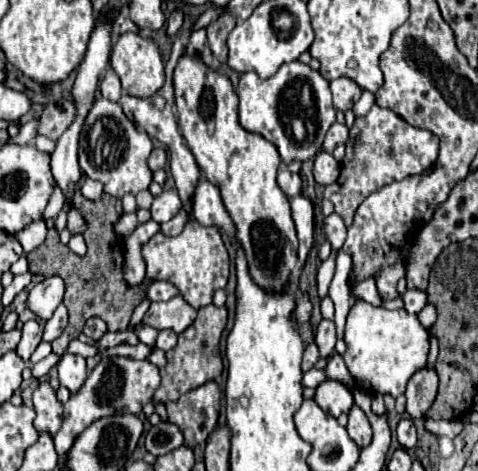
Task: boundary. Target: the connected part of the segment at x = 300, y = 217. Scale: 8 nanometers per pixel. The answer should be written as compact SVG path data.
M297 195L291 199L291 215L299 237L299 261L305 263L307 253L313 245L313 205L307 197Z

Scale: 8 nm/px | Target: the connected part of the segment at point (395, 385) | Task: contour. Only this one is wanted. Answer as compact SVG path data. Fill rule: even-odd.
M357 301L349 315L347 315L347 325L345 325L345 343L347 351L343 355L345 365L355 379L355 383L367 391L367 393L383 393L391 397L399 397L407 389L407 381L425 367L427 363L427 353L429 353L429 333L419 325L417 315L409 315L405 309L395 309L387 311L383 307L375 307L365 301Z

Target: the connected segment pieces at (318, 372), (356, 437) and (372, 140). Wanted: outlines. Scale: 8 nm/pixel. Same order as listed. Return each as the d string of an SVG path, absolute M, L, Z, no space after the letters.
M309 369L305 375L303 375L303 385L305 387L319 387L321 383L325 383L325 381L329 381L331 377L323 371L323 369Z
M353 405L353 409L349 411L347 431L349 431L349 437L357 443L359 449L363 449L363 447L367 447L367 445L371 443L371 433L373 433L373 429L371 429L365 413L363 413L357 405Z
M373 105L365 117L355 119L355 125L349 133L347 155L341 163L341 175L337 179L337 185L327 185L323 197L333 201L335 213L345 221L345 225L351 225L355 211L373 191L379 191L381 187L393 181L411 175L421 175L437 161L437 157L439 157L437 135L425 129L415 129L393 111Z

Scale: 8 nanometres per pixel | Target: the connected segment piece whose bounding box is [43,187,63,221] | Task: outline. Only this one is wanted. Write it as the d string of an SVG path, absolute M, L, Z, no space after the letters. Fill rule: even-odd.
M55 187L55 193L53 193L51 199L49 199L49 205L47 205L45 213L43 213L43 219L45 219L45 221L55 219L55 217L61 213L61 209L63 209L63 193L59 191L59 187Z

